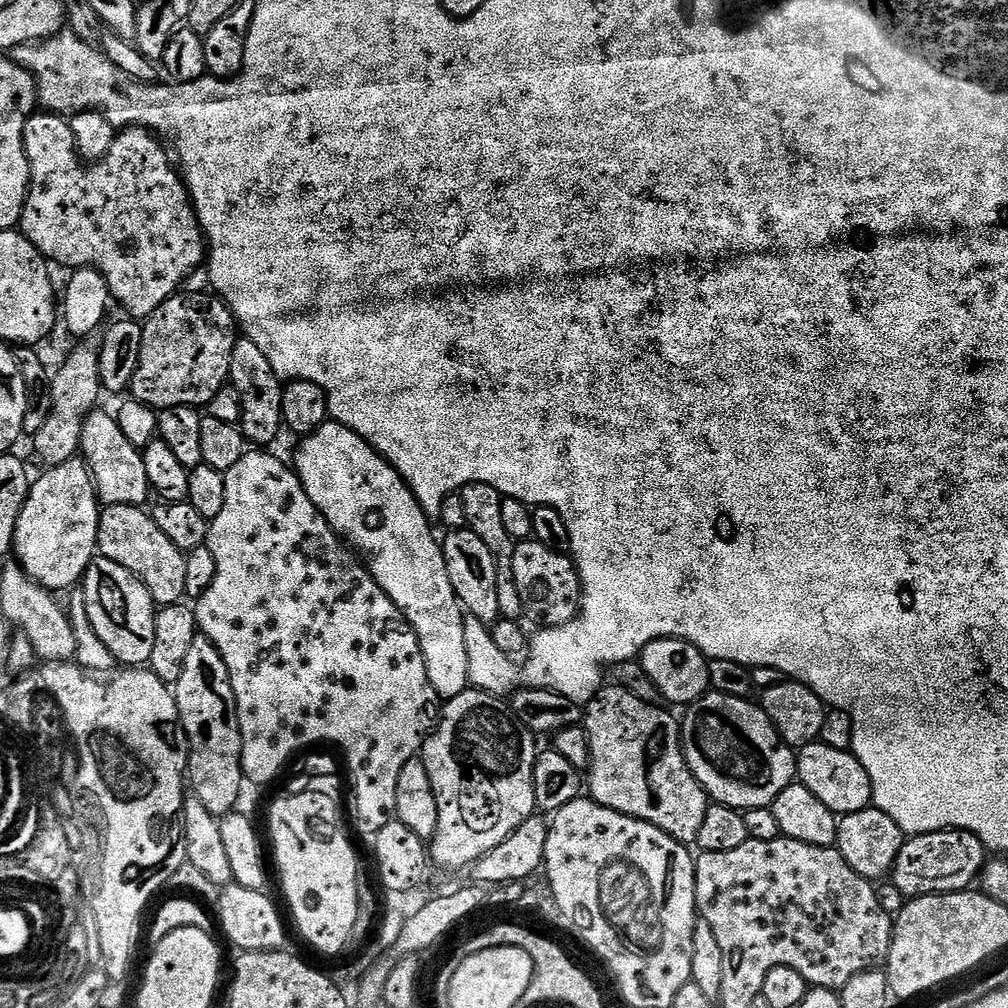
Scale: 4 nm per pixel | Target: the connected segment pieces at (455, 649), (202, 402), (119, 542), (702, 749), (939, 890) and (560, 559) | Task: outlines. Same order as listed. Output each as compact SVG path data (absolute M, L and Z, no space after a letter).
M326 422L311 436L303 437L299 444L294 471L310 502L314 502L314 506L324 515L336 535L359 553L378 586L408 619L408 625L416 632L426 662L426 674L437 697L447 702L458 698L458 694L469 691L466 616L460 607L460 601L456 599L454 586L450 586L450 574L446 570L441 541L438 536L436 540L431 526L428 525L431 524L430 518L425 515L420 503L408 489L407 482L401 478L398 470L394 470L394 466L390 466L390 462L375 452L363 438L341 424Z
M180 294L171 296L169 300L162 302L162 306L158 306L158 310L154 310L149 319L143 321L142 350L130 385L131 399L157 410L165 408L200 410L212 401L220 388L229 383L232 374L230 362L238 339L238 325L223 299L212 294L207 295L188 296L185 300Z
M110 504L101 511L96 546L99 555L110 562L118 562L130 570L148 587L152 603L157 606L178 604L186 596L186 555L158 530L151 515L143 507Z
M709 691L701 700L696 700L692 704L687 705L683 709L684 720L680 724L680 739L684 746L684 760L688 763L688 769L696 776L696 781L702 785L705 792L717 804L725 804L737 810L747 810L750 808L766 808L771 805L772 801L778 798L778 794L782 790L786 790L788 785L797 779L796 774L796 757L797 753L787 742L778 734L778 730L770 722L770 718L764 713L764 709L759 703L753 702L751 699L743 700L742 698L734 698L730 694L722 694L721 692Z
M955 830L927 832L921 836L908 836L905 839L892 867L890 883L904 895L904 898L967 892L979 881L985 863L985 846L974 834Z
M534 539L522 540L513 547L512 569L527 619L553 628L570 622L580 613L580 575L571 555L550 550Z

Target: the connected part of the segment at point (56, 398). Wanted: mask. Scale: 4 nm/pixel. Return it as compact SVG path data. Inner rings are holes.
M99 335L85 336L80 344L68 357L50 380L48 393L50 394L50 414L46 422L42 422L42 430L31 437L30 444L36 451L38 459L44 466L53 468L62 466L62 462L77 459L80 450L82 426L91 412L97 411L96 404L102 397L100 383L100 341Z

